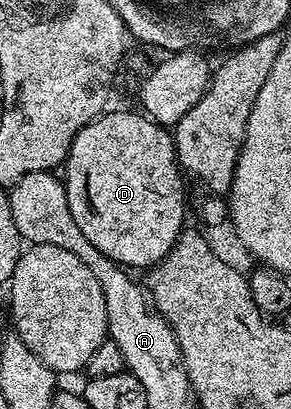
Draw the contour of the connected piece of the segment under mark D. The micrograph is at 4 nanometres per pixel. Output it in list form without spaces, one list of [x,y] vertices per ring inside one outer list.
[[[105,111],[74,135],[74,143],[62,169],[66,199],[70,199],[70,215],[82,230],[82,235],[110,259],[129,270],[141,271],[157,265],[174,247],[184,221],[184,181],[176,159],[173,134],[163,125],[145,115]]]

